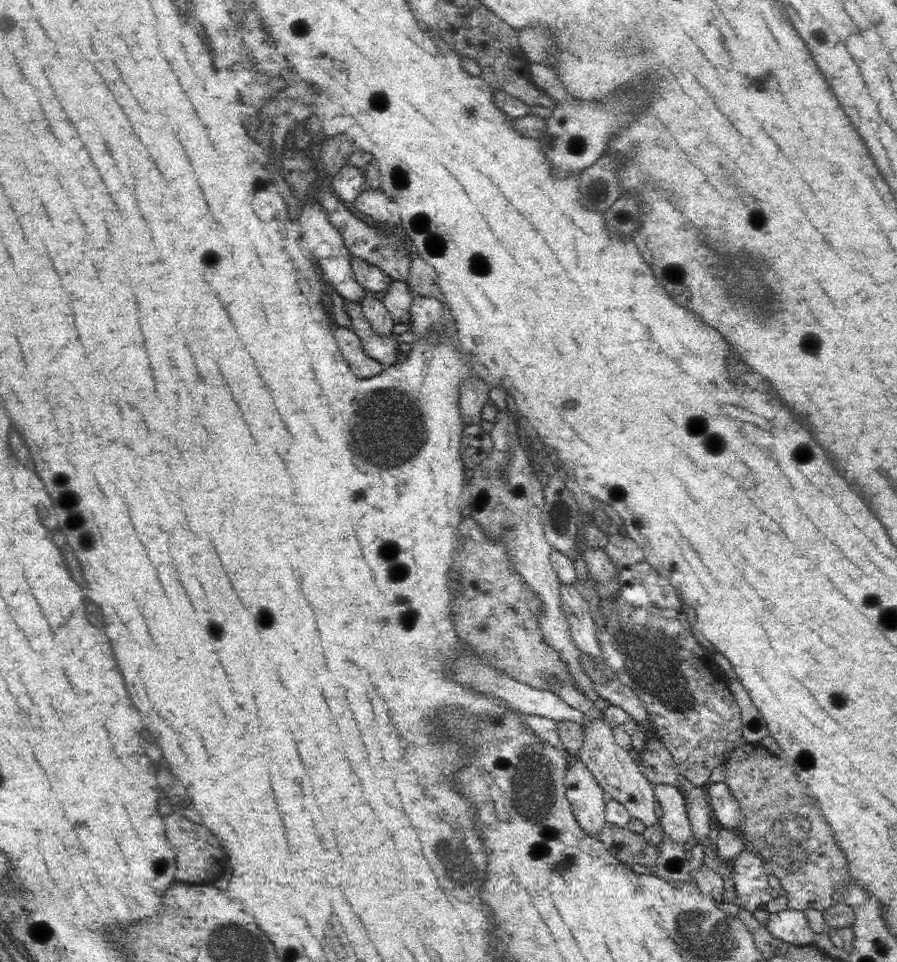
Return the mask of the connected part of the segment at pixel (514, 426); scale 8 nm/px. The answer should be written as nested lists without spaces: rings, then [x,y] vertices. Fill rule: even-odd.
[[[499,410],[497,421],[491,429],[492,450],[490,454],[473,468],[474,476],[466,482],[464,490],[464,502],[471,508],[469,519],[474,520],[476,524],[483,529],[488,539],[502,542],[505,545],[509,556],[509,562],[514,565],[515,571],[522,577],[529,589],[537,594],[541,600],[539,627],[544,635],[544,640],[556,650],[560,655],[561,660],[565,662],[567,672],[572,675],[572,679],[582,687],[582,692],[588,701],[595,703],[595,706],[602,705],[600,695],[595,690],[591,679],[584,673],[582,662],[580,662],[581,650],[575,645],[574,639],[570,634],[568,627],[568,619],[562,611],[562,602],[560,602],[560,580],[553,569],[551,563],[551,552],[553,546],[545,537],[541,514],[545,505],[543,495],[543,485],[538,481],[538,478],[532,471],[530,464],[531,456],[528,449],[524,447],[518,439],[518,430],[520,430],[516,419],[510,416],[508,410]]]

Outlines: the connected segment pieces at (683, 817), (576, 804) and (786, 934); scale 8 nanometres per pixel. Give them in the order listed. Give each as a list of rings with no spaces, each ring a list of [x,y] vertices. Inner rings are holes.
[[[670,784],[654,785],[655,799],[663,811],[659,822],[674,842],[684,846],[693,839],[687,808],[680,789]]]
[[[577,753],[575,764],[566,770],[564,785],[567,787],[567,797],[578,824],[586,834],[599,838],[600,830],[607,822],[607,795],[587,766],[579,760]]]
[[[786,909],[772,912],[765,928],[775,938],[780,938],[789,945],[810,945],[813,942],[814,933],[801,910]]]

